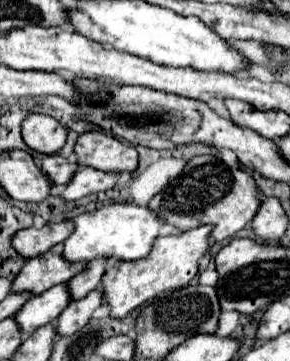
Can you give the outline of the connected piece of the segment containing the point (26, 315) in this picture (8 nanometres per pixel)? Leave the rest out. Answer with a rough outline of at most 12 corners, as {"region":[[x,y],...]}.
{"region":[[67,284],[27,300],[17,312],[23,334],[55,322],[69,306]]}

